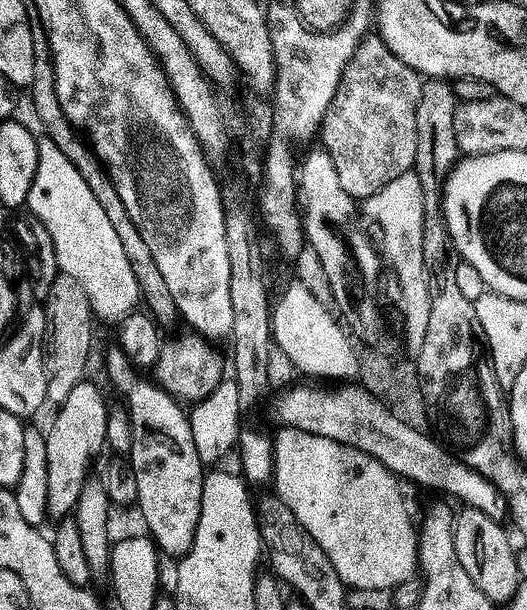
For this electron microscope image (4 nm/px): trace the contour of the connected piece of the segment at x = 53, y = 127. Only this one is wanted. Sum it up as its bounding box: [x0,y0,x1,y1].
[28,37,180,329]

